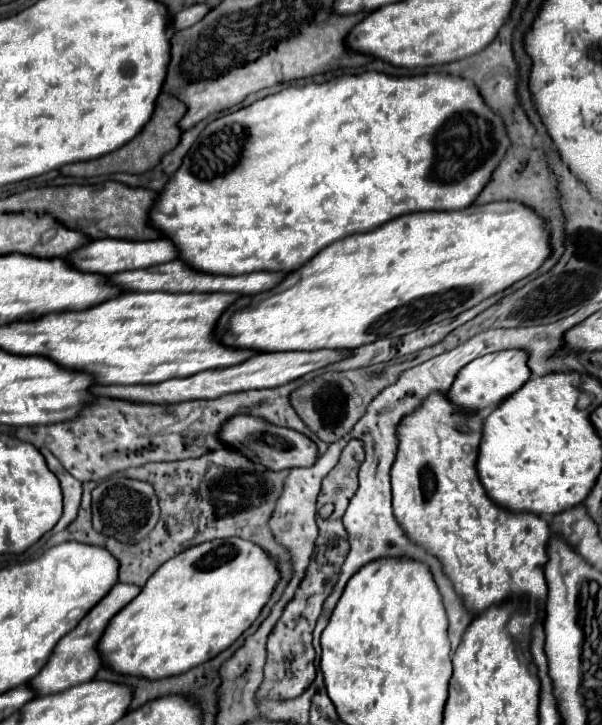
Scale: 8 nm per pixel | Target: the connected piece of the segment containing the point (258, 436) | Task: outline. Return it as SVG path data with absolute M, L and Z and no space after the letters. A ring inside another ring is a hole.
M232 416L232 420L228 420L228 424L224 424L224 428L220 432L220 438L224 440L226 446L242 450L252 460L264 464L270 470L312 466L312 464L316 464L316 460L320 456L318 446L306 434L268 424L268 422L264 422L260 418L254 418L254 416Z

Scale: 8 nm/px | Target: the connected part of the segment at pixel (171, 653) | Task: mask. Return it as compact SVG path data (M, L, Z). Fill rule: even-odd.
M218 538L192 546L178 556L164 562L146 582L142 592L112 620L100 650L104 652L104 664L120 674L134 676L176 676L196 664L204 664L230 648L260 616L266 602L280 580L274 558L258 544L242 538Z

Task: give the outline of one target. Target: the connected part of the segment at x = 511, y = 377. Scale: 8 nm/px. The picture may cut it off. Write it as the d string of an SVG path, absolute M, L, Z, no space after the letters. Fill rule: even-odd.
M502 350L496 354L486 354L472 360L458 372L452 388L448 390L448 400L458 406L460 414L480 414L488 406L498 406L500 402L504 402L508 396L520 390L528 378L530 370L526 366L526 352Z

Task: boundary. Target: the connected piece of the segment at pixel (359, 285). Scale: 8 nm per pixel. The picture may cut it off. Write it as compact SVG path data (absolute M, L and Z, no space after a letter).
M502 200L502 202L492 202L492 204L482 204L482 206L468 206L462 210L448 210L448 212L412 212L412 214L404 214L398 216L370 232L364 234L352 234L342 238L340 242L330 244L328 248L324 248L322 252L318 252L306 266L290 272L274 290L270 292L262 292L262 294L252 294L252 296L244 296L236 302L236 306L232 306L228 312L224 312L224 316L220 318L218 324L218 336L222 342L226 342L228 346L238 346L238 348L260 348L260 352L280 352L280 350L320 350L320 348L358 348L364 344L370 344L372 340L378 338L398 338L404 336L408 332L414 332L422 326L428 324L436 324L448 318L454 318L466 310L470 310L472 306L480 304L482 300L510 288L512 284L516 284L522 278L528 278L530 274L534 274L548 258L552 256L552 248L550 248L550 232L546 228L546 220L540 212L532 210L532 206L526 206L522 202L512 202L512 200Z

